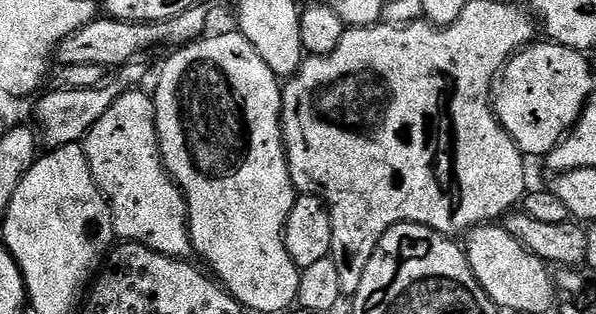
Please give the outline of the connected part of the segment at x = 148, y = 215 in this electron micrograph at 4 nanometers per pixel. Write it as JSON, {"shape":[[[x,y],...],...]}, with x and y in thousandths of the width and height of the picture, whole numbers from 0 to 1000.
{"shape":[[[237,283],[211,287],[159,385],[139,446],[153,564],[183,646],[190,742],[198,764],[232,774],[284,825],[315,828],[326,809],[317,752],[317,672],[302,596],[270,510],[263,363],[255,312]]]}

